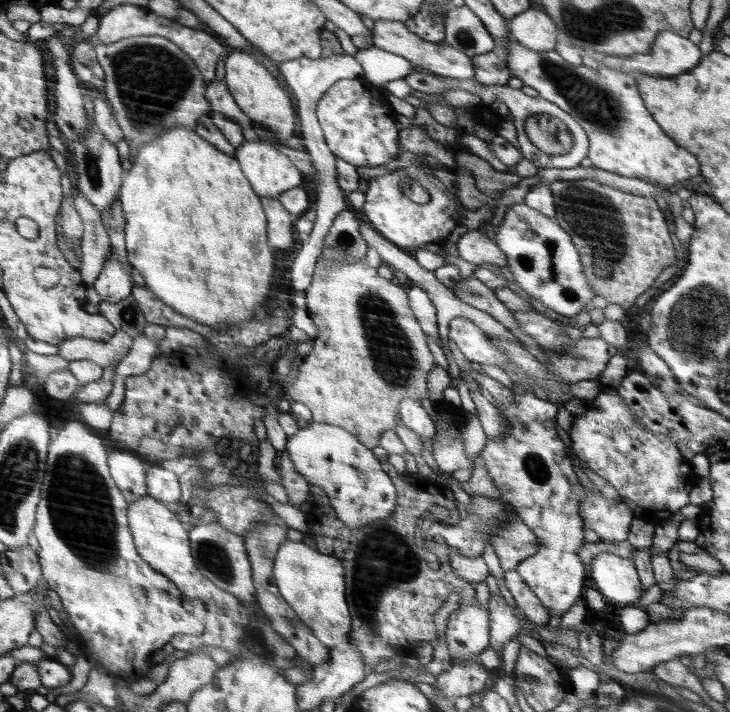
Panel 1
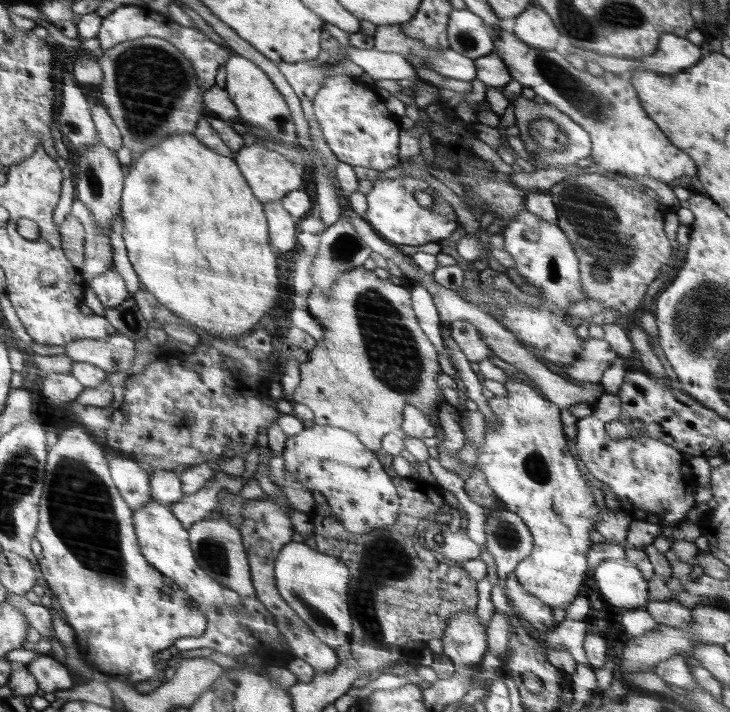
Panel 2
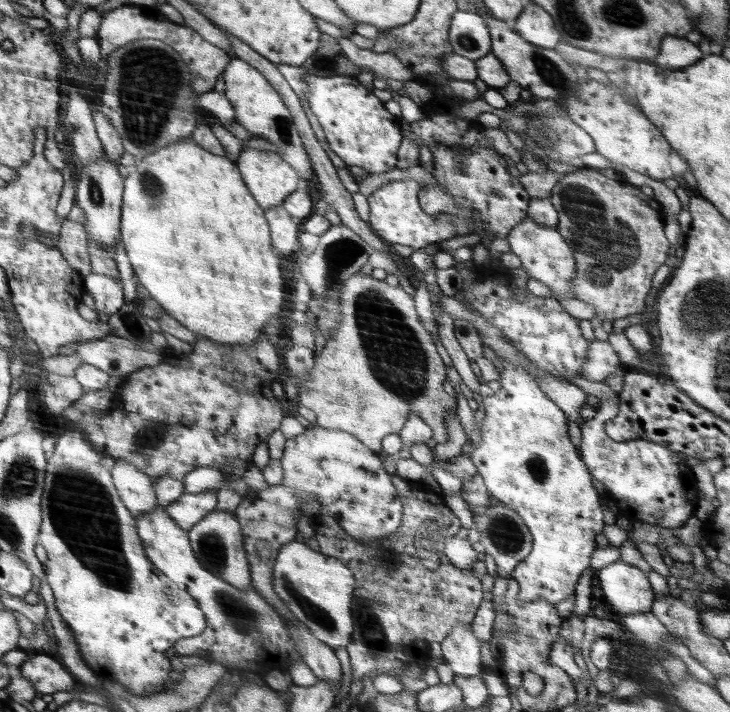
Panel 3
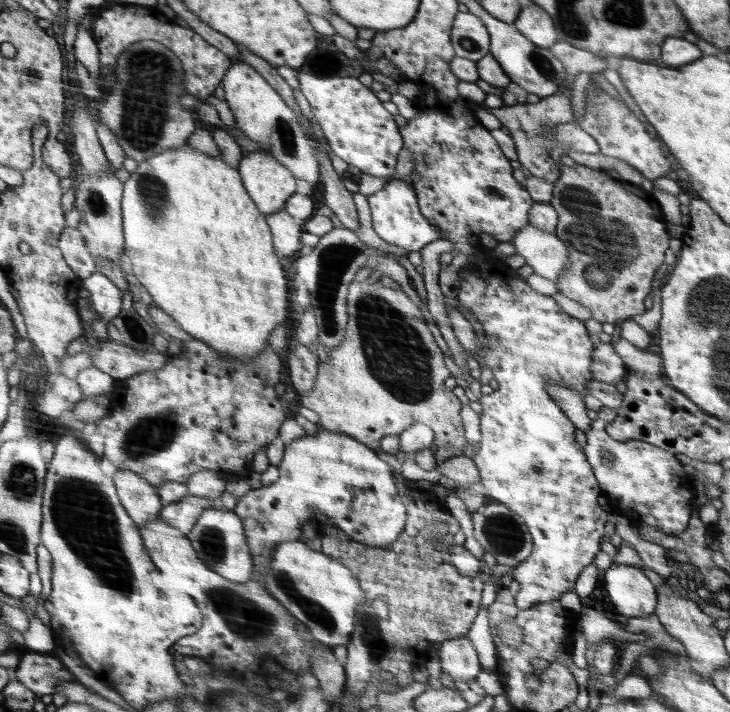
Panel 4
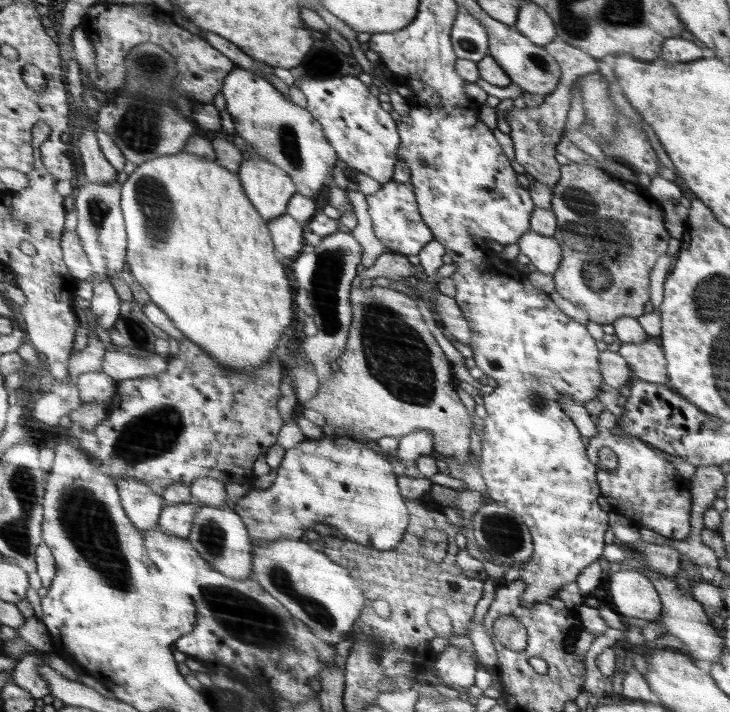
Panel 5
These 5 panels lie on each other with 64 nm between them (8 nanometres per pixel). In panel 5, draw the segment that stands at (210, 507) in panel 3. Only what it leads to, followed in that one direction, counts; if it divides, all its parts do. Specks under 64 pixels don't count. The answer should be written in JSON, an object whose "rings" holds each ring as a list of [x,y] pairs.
{"rings":[[[193,499],[188,503],[162,507],[158,521],[160,529],[174,536],[187,538],[193,530],[194,512],[202,505],[202,502]]]}

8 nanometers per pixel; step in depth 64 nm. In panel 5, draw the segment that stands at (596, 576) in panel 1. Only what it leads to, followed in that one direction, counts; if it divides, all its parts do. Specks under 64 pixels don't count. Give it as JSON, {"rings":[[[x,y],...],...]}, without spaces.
{"rings":[[[614,567],[609,576],[611,605],[621,616],[626,614],[623,616],[626,621],[659,621],[663,612],[661,596],[641,570],[621,570]]]}

